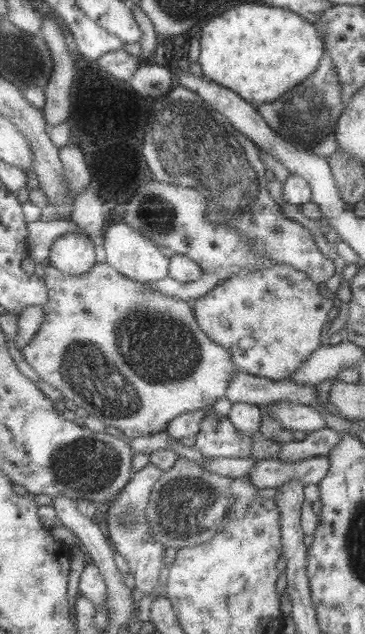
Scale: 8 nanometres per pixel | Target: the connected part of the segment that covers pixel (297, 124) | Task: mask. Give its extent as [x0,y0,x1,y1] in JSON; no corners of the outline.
[258,45,345,157]

